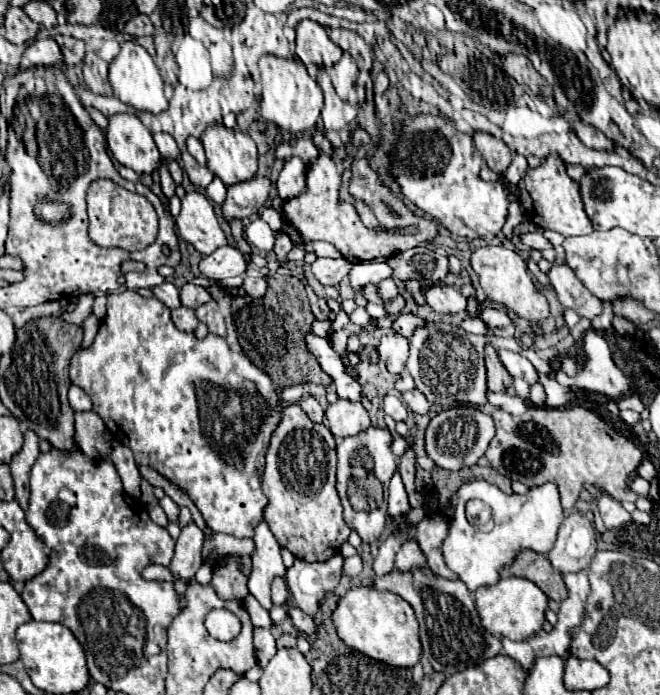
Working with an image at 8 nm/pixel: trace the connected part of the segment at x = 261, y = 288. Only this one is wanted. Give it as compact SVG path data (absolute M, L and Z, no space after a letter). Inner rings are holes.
M246 276L242 288L248 292L248 296L260 298L260 294L266 292L266 278L260 278L260 276Z

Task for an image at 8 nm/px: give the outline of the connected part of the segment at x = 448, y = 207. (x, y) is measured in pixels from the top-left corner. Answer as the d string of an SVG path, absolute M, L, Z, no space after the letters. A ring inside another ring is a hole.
M432 114L408 118L404 122L398 146L392 154L392 168L398 184L402 186L402 194L408 200L412 200L420 210L430 214L434 220L442 222L454 236L468 240L472 238L492 240L506 222L508 198L500 182L484 182L478 178L478 172L482 168L482 156L470 144L472 144L472 136L456 130L456 124L452 120Z

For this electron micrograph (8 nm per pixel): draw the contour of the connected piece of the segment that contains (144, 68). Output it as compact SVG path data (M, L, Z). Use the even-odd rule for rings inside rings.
M124 42L118 56L110 62L110 84L114 90L114 96L118 96L124 104L132 106L134 110L158 114L168 108L168 100L164 98L164 82L160 78L160 72L152 60L152 56L142 48L138 42Z

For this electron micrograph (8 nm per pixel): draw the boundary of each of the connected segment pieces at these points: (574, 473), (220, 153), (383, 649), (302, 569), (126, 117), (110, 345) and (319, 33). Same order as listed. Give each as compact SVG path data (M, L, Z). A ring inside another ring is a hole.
M530 406L520 416L496 410L492 418L496 422L496 436L486 450L490 466L510 480L520 480L528 488L540 486L542 480L554 480L560 488L562 508L566 512L574 508L584 480L608 480L608 494L616 500L634 502L638 498L630 490L630 480L636 474L642 452L594 412L581 406Z
M214 124L204 130L200 142L206 150L208 170L226 186L244 182L256 174L258 154L248 134Z
M370 586L352 588L344 598L340 598L332 620L340 640L372 660L386 662L396 668L412 668L420 660L422 650L418 638L418 620L412 606L394 592L378 592Z
M334 554L324 562L306 562L296 558L294 566L286 570L286 582L296 606L308 616L314 616L324 600L324 594L338 586L342 564L344 558L340 558L340 554Z
M114 114L106 140L114 158L136 174L152 174L162 162L150 130L134 114Z
M126 290L122 294L108 294L106 308L108 308L108 312L106 312L106 318L102 320L102 324L98 328L94 344L90 344L88 348L76 350L76 354L70 360L70 382L74 386L80 386L90 396L92 410L104 420L110 434L114 434L124 444L128 440L128 446L130 446L138 466L142 466L142 464L152 466L164 478L174 482L180 490L184 490L190 496L190 500L196 504L196 508L200 510L200 514L206 520L206 526L212 532L224 532L224 534L230 534L234 538L252 538L254 528L264 520L264 506L268 504L268 498L262 492L264 454L268 450L268 438L270 438L272 430L276 428L276 422L280 422L280 412L282 412L272 380L268 378L266 372L256 368L244 354L234 352L226 344L224 338L208 334L206 338L198 340L194 334L186 334L186 332L178 330L170 320L170 310L154 296L152 298L142 298L136 290Z
M302 20L296 26L296 56L308 66L316 64L318 68L332 68L340 56L342 50L328 38L324 26L312 20Z

